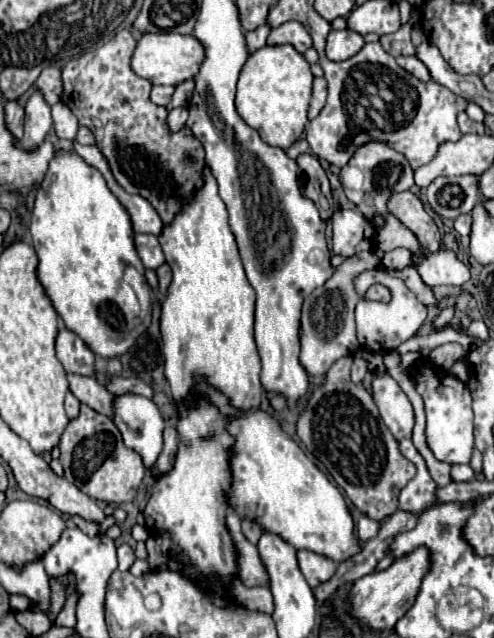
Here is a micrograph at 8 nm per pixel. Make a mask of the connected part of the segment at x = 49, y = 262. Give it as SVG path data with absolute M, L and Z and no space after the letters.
M56 151L54 159L50 161L30 215L30 235L40 261L38 279L64 325L80 339L84 339L84 343L88 343L88 347L104 359L112 355L124 355L124 351L128 351L128 347L132 347L140 335L134 331L140 325L140 305L132 287L124 281L124 269L134 265L138 271L144 271L144 267L132 243L134 231L128 211L122 207L116 195L108 191L100 171L84 163L76 151Z

